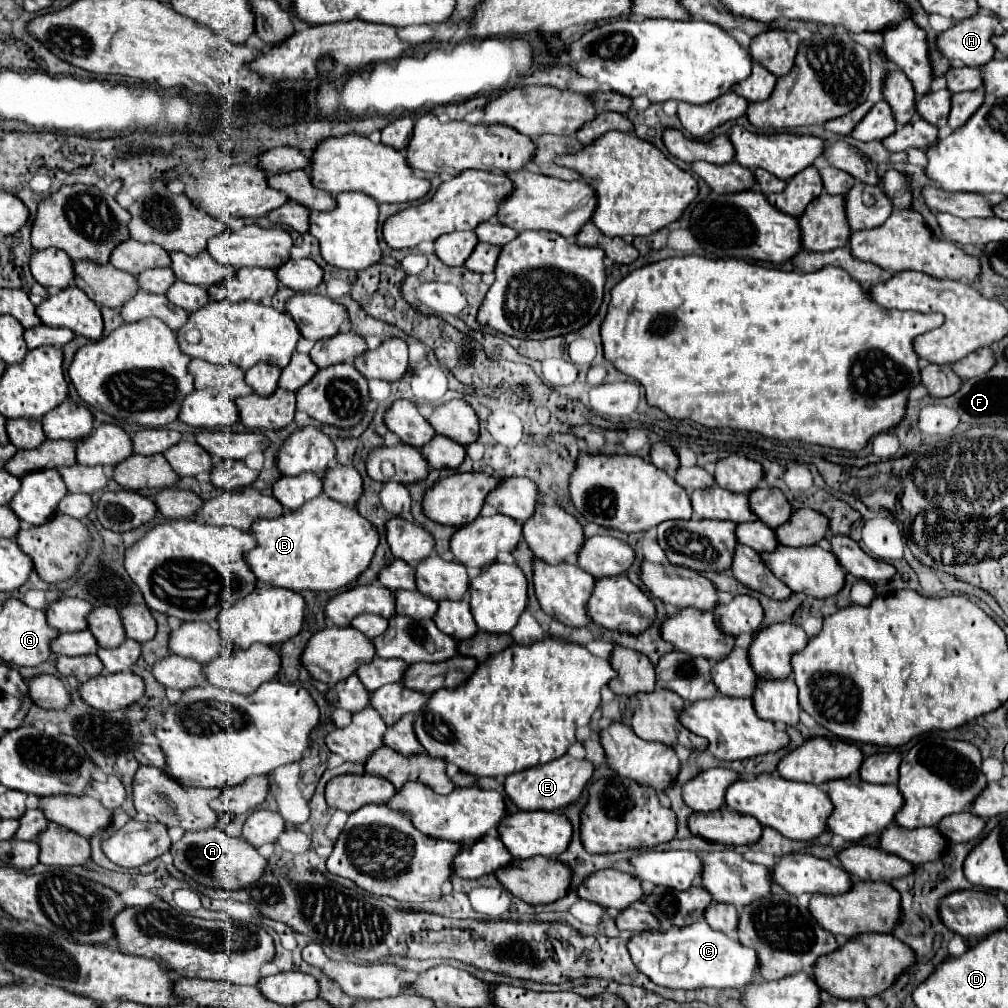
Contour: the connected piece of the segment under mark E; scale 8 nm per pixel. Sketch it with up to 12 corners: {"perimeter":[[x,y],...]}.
{"perimeter":[[562,755],[508,775],[518,809],[560,811],[582,795],[590,761]]}

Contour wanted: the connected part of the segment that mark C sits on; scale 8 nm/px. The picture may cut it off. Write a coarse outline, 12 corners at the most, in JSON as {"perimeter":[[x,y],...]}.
{"perimeter":[[708,923],[628,939],[668,989],[744,989],[756,955]]}

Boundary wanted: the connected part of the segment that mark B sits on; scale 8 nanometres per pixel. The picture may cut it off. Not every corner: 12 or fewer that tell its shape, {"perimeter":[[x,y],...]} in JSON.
{"perimeter":[[328,497],[256,519],[258,583],[336,591],[368,567],[376,529]]}

